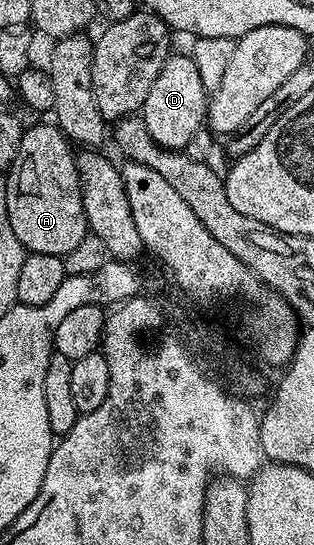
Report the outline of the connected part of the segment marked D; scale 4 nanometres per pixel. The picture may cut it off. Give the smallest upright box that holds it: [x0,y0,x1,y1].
[139,52,210,151]

